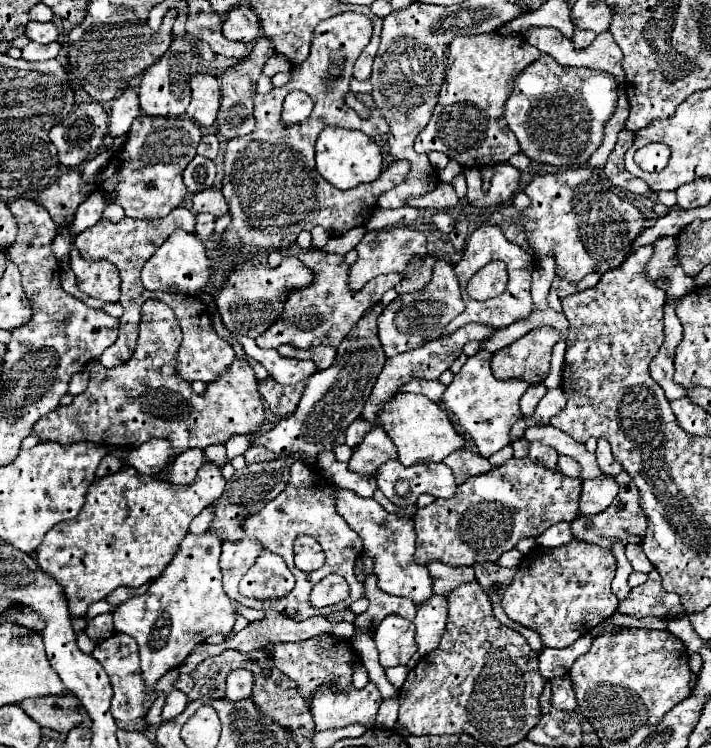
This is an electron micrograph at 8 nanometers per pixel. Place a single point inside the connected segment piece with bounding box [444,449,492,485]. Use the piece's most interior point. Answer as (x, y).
(463, 463)

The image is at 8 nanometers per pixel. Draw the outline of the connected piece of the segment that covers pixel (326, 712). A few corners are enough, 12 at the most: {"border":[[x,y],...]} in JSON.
{"border":[[376,685],[318,691],[310,711],[318,731],[376,725]]}

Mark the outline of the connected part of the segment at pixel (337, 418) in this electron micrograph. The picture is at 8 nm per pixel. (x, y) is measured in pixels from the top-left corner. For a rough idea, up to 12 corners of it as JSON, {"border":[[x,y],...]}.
{"border":[[378,303],[250,445],[278,457],[344,443],[386,361]]}

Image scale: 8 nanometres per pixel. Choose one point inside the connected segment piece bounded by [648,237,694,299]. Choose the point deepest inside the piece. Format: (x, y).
(663, 268)

